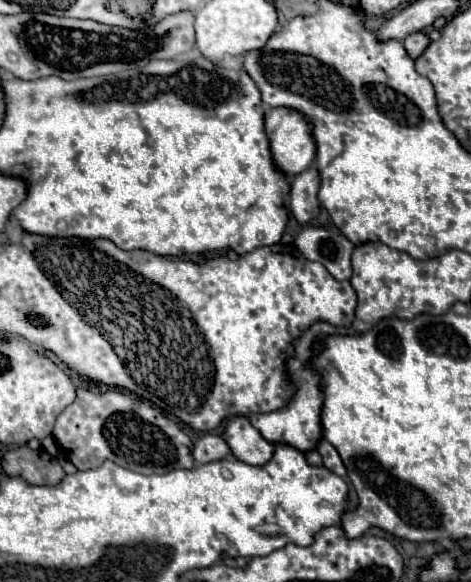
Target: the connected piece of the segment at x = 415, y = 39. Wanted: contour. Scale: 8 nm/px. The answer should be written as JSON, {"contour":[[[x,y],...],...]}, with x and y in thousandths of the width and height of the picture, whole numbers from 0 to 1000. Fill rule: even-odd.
{"contour":[[[885,53],[885,57],[864,60],[864,64],[860,64],[860,70],[856,70],[856,77],[860,77],[860,84],[864,84],[868,98],[873,98],[873,101],[885,101],[885,98],[902,88],[902,81],[911,77],[911,64],[907,64],[902,57]]]}

